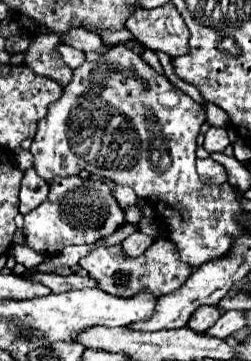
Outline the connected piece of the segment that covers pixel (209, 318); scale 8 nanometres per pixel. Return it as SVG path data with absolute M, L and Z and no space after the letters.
M199 306L199 308L191 314L187 326L189 326L191 330L203 334L205 328L211 328L211 326L219 320L219 316L221 316L221 314L219 314L219 308L217 308L217 306Z

